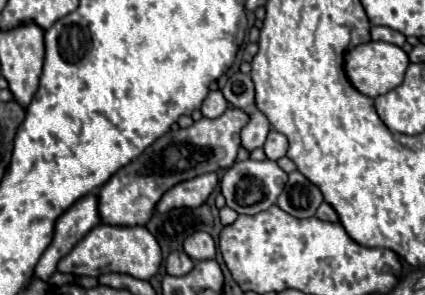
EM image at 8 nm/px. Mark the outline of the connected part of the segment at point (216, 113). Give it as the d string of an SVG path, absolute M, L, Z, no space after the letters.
M210 91L208 97L202 103L202 115L208 119L216 119L220 117L224 111L228 109L228 101L224 99L224 95L220 91Z

